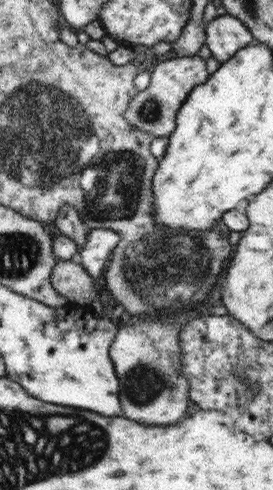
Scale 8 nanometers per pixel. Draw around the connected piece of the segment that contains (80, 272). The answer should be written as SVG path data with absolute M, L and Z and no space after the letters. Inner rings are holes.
M76 260L59 261L54 264L50 283L55 292L72 304L89 306L97 297L91 276Z

